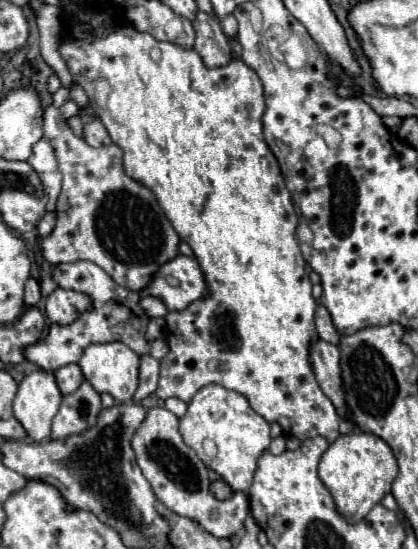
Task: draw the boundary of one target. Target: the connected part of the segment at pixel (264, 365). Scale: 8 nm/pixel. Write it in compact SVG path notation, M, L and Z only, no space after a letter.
M119 23L111 35L103 35L101 29L89 31L87 25L73 25L73 27L69 27L67 35L63 33L63 39L59 43L59 51L67 63L73 79L85 89L85 93L91 101L91 107L95 109L97 117L107 127L113 143L117 143L123 149L125 173L155 193L159 207L165 211L167 219L171 221L171 225L175 227L179 237L193 249L193 255L195 255L195 259L197 259L197 263L205 275L205 285L209 289L205 293L205 297L191 303L185 311L171 311L165 319L167 321L169 353L161 359L161 375L159 375L157 397L161 397L161 399L179 397L181 401L189 403L201 387L217 383L217 385L223 385L231 391L245 395L247 401L251 403L251 409L255 413L259 413L267 423L279 423L287 437L297 437L299 441L305 441L309 437L321 435L329 443L333 443L339 437L339 415L335 413L335 407L331 405L331 401L321 391L321 387L315 379L313 367L311 367L311 359L309 359L311 347L319 339L317 329L315 329L317 301L311 295L311 279L305 271L305 259L301 255L297 235L295 235L297 225L299 225L299 217L297 217L297 211L293 207L291 193L285 187L285 181L283 181L283 175L281 175L281 169L279 169L275 155L271 153L271 149L263 141L261 115L265 111L265 103L263 103L263 85L261 85L257 73L251 67L247 67L241 59L231 59L223 67L209 69L195 51L183 51L177 45L155 41L149 33L139 33L129 23Z

